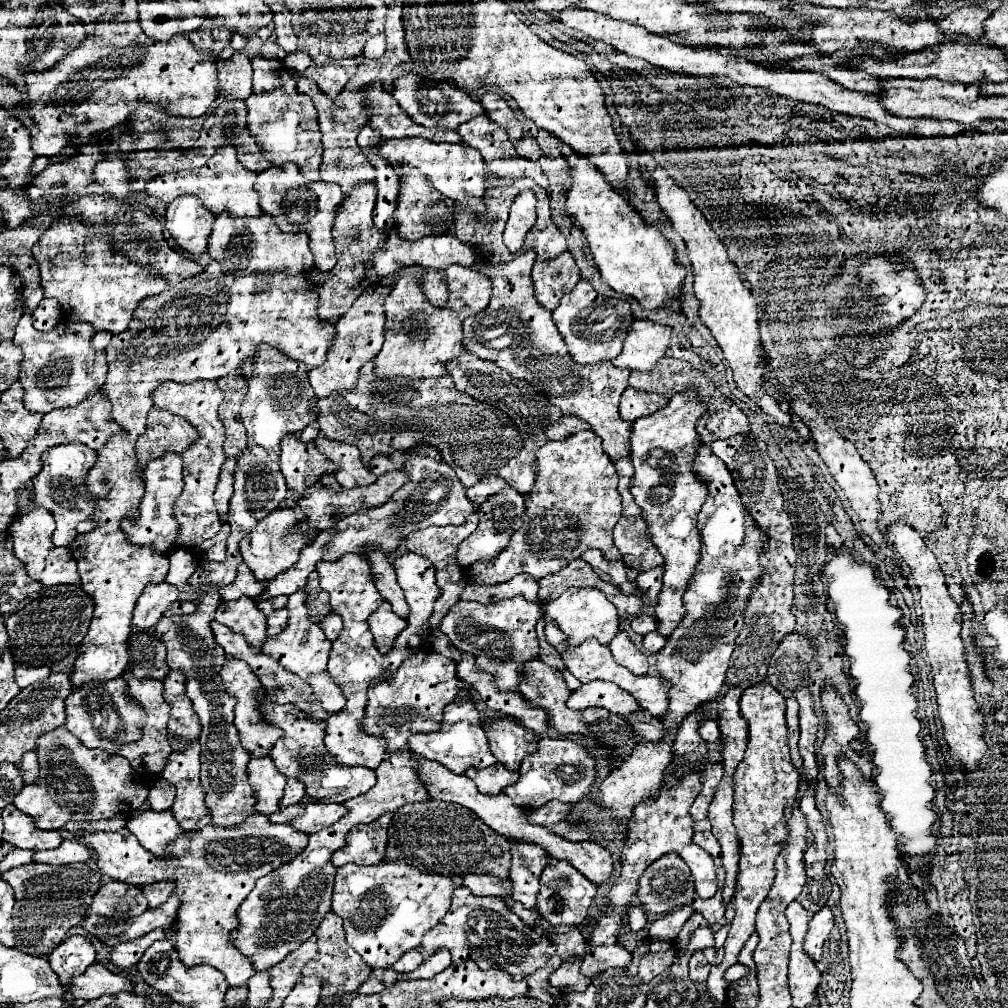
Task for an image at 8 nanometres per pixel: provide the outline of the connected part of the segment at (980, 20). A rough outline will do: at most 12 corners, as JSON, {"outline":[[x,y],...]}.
{"outline":[[965,6],[939,20],[939,26],[973,40],[983,36],[991,10]]}

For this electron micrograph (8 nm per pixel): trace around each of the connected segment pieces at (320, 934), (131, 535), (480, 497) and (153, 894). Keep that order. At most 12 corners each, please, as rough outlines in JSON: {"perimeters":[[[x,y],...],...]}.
{"perimeters":[[[329,912],[315,930],[319,950],[303,966],[321,976],[321,996],[355,994],[371,968]],[[165,452],[145,468],[145,496],[133,544],[175,546],[173,504],[181,494],[181,454]],[[499,476],[485,478],[467,490],[473,504],[483,504],[507,484]],[[155,882],[143,886],[145,898],[151,908],[169,898],[171,882]]]}

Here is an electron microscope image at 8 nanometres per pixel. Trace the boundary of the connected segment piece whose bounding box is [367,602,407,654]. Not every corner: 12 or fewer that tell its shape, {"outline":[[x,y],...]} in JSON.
{"outline":[[383,602],[369,616],[375,646],[387,654],[407,622]]}

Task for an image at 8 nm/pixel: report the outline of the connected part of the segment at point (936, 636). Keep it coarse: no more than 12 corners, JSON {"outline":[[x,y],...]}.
{"outline":[[921,534],[887,536],[921,594],[927,656],[953,760],[987,754],[961,612]]}

